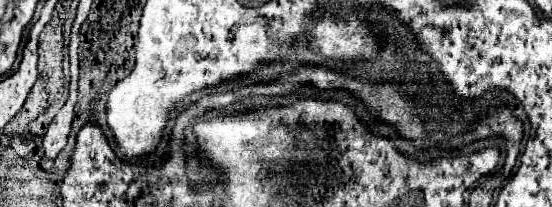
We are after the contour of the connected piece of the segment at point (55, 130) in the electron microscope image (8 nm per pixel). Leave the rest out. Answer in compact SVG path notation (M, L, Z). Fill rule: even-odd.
M70 84L70 96L66 100L66 104L62 106L62 110L56 114L54 122L48 126L48 132L44 136L44 156L48 160L54 160L62 148L66 146L68 142L68 134L70 134L70 128L72 128L72 120L74 120L74 104L76 104L76 90L78 86L72 86ZM74 96L74 98L72 98Z

